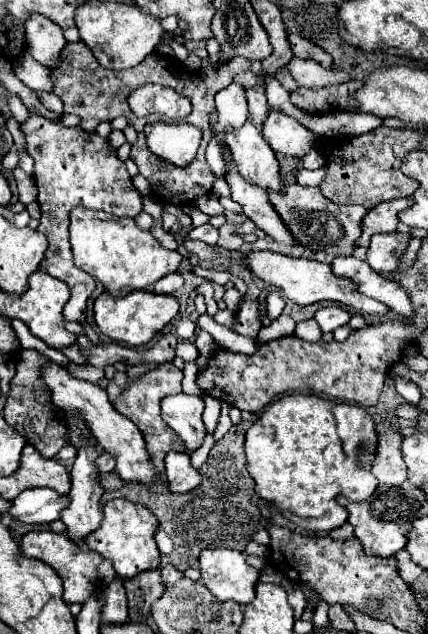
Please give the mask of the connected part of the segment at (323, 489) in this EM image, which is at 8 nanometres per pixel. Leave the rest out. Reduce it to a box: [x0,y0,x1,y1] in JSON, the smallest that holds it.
[247,395,377,532]

